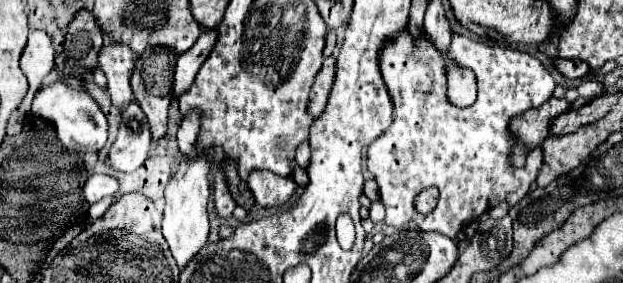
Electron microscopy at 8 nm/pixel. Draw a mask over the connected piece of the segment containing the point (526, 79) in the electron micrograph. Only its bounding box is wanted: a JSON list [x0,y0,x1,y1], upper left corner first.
[366,28,554,242]

